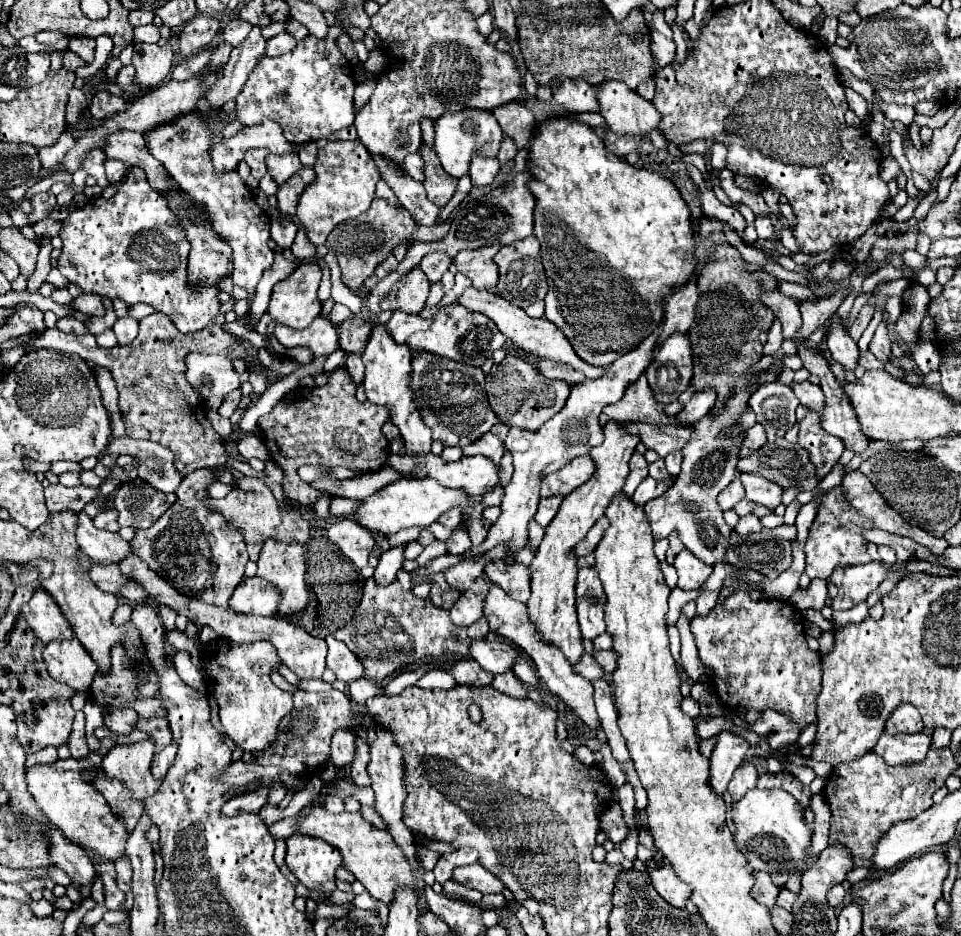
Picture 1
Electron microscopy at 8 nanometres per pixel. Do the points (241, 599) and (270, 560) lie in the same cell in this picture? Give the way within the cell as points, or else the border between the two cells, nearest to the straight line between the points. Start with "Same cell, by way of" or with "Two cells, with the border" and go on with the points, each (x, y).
Two cells, with the border (257, 575), (266, 579), (271, 585), (278, 587), (282, 593), (276, 615)

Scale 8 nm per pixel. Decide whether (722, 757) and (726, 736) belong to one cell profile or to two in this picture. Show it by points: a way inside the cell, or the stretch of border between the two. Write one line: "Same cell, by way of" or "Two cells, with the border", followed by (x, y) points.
Same cell, by way of (722, 747)

